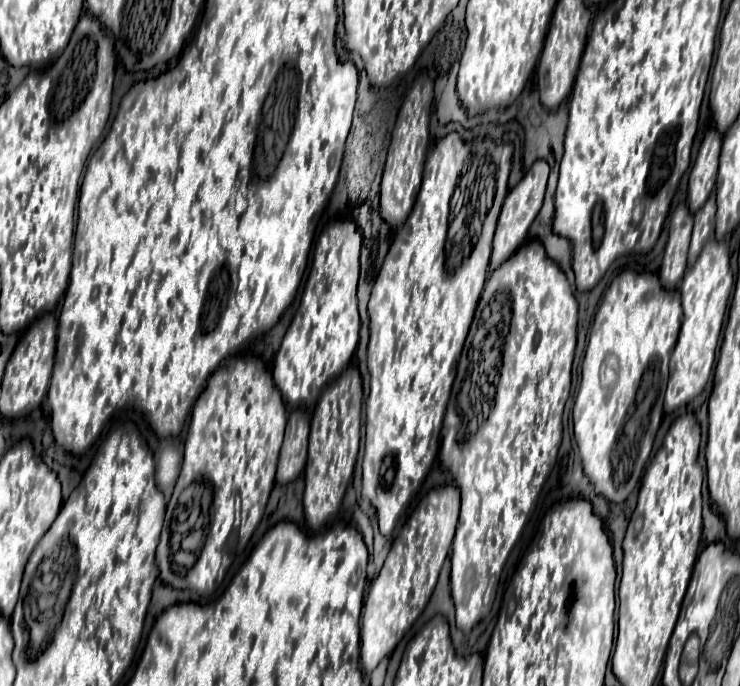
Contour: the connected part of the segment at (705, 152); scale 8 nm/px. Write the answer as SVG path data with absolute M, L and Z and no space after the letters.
M708 130L706 138L700 146L696 164L692 166L692 172L690 172L688 208L692 214L698 212L706 204L706 200L716 184L720 148L722 148L722 136L716 130Z

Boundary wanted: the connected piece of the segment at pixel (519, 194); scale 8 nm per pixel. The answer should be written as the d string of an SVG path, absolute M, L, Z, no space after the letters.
M536 160L534 166L528 170L528 174L518 182L518 186L514 190L510 190L510 194L504 200L500 218L498 218L498 228L494 234L494 250L492 250L492 258L490 258L490 272L496 270L502 262L506 262L526 240L528 228L534 222L536 214L542 208L544 202L544 190L546 190L546 182L548 182L548 174L550 174L550 166L546 160Z

